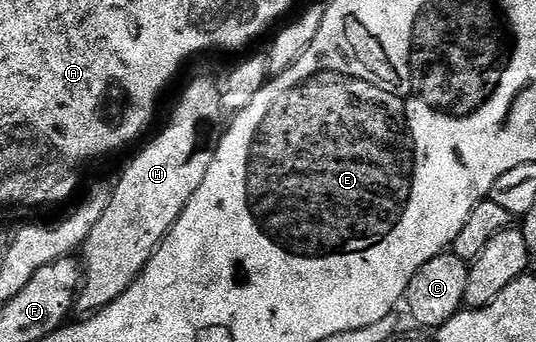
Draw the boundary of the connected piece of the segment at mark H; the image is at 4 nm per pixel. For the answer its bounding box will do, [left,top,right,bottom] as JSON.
[77,77,225,315]

